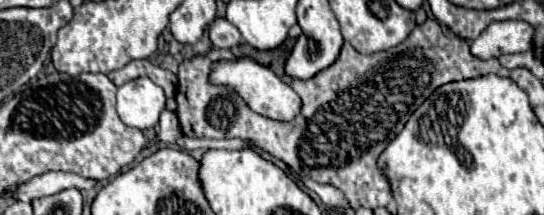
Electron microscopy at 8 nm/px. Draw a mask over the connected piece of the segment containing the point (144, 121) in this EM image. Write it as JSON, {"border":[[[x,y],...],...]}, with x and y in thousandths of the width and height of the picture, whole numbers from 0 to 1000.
{"border":[[[254,358],[217,405],[213,507],[235,591],[254,591],[261,609],[279,600],[301,498],[305,451],[298,405],[272,358]]]}

